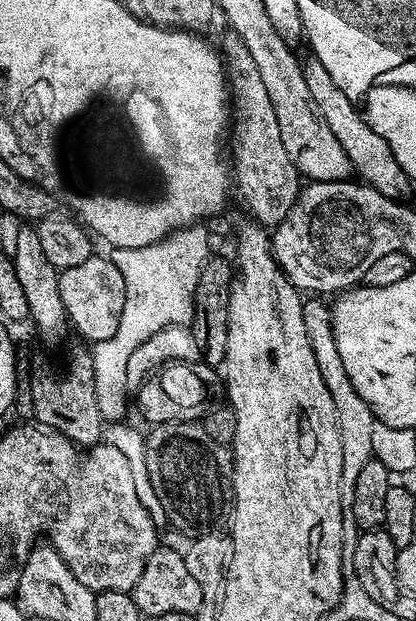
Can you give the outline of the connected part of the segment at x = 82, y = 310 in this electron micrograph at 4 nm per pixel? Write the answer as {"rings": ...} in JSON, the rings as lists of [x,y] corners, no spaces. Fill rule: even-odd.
{"rings":[[[93,253],[81,264],[65,266],[56,280],[56,291],[62,293],[67,322],[82,338],[89,339],[89,344],[106,341],[118,332],[122,309],[126,306],[126,282],[111,258],[103,259],[99,253]]]}

